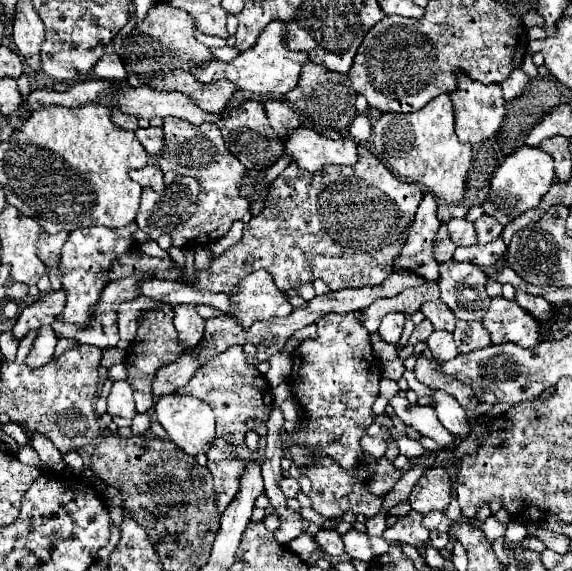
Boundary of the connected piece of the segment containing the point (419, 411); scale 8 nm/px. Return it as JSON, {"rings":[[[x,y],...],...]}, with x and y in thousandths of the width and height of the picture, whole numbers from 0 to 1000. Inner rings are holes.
{"rings":[[[689,694],[682,701],[682,708],[685,708],[689,722],[696,725],[696,732],[710,746],[717,746],[717,750],[738,757],[741,764],[762,771],[773,785],[780,785],[780,781],[797,774],[797,767],[787,764],[787,757],[780,757],[780,750],[773,750],[773,743],[769,743],[769,736],[766,736],[766,729],[762,729],[755,711],[717,708],[706,694]]]}

